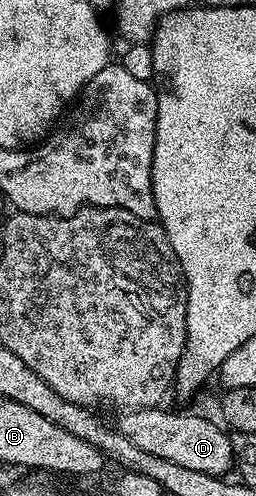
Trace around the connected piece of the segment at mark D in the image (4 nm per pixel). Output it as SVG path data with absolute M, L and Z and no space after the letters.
M166 407L128 409L121 416L116 428L132 439L140 451L149 451L152 455L160 455L160 459L168 459L192 471L204 471L204 475L213 477L225 478L229 474L226 472L235 468L231 434L217 420L209 421L194 413L169 413Z

